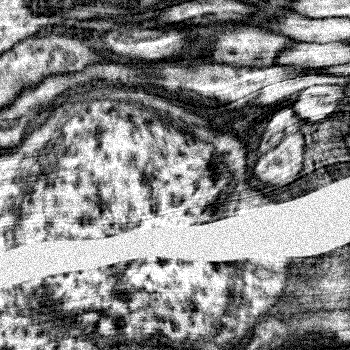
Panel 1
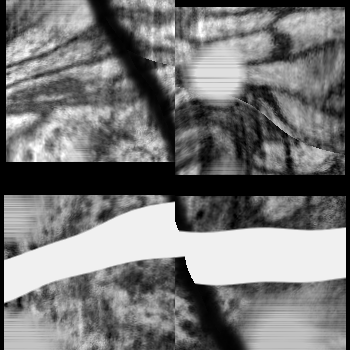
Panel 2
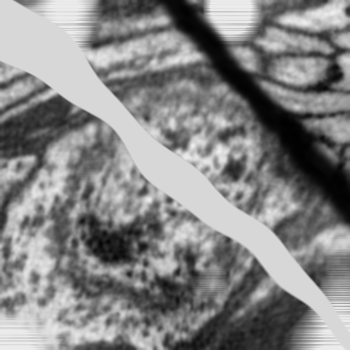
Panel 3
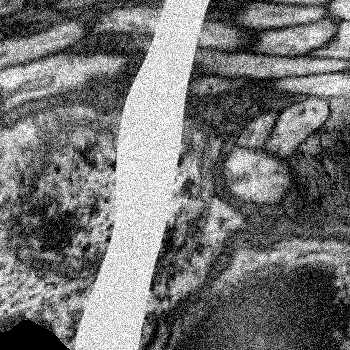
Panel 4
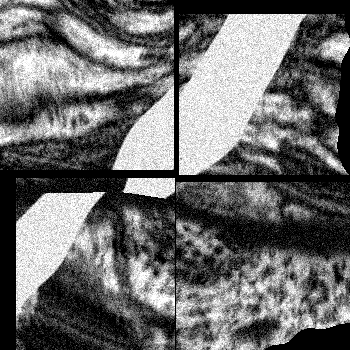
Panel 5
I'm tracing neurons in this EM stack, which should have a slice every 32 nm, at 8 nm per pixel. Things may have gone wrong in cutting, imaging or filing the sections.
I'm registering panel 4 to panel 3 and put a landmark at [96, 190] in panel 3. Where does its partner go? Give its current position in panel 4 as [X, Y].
[43, 183]

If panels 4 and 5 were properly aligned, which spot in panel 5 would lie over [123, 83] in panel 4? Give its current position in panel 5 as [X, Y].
[107, 116]

